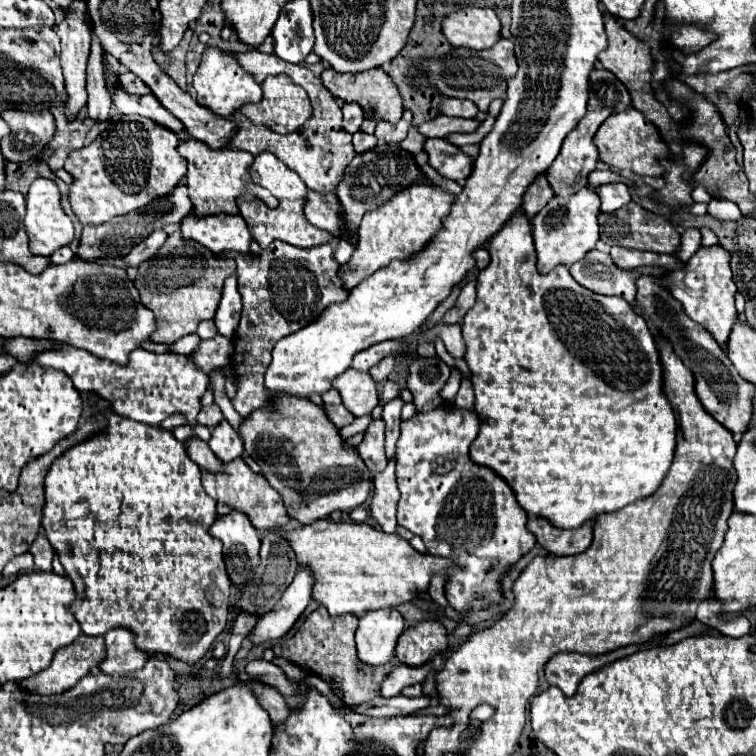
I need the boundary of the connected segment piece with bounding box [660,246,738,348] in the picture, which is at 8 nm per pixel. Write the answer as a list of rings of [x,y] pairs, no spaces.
[[[720,246],[712,248],[700,248],[682,270],[672,270],[666,272],[660,278],[660,286],[664,286],[684,308],[684,312],[700,324],[706,332],[714,336],[720,348],[726,346],[726,340],[730,336],[732,324],[736,320],[736,308],[734,308],[734,294],[736,294],[736,284],[732,280],[730,272],[730,254],[722,250]]]

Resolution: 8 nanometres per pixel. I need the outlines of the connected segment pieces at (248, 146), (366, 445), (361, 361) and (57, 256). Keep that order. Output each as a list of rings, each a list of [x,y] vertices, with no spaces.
[[[250,50],[246,54],[236,56],[240,58],[240,66],[250,72],[254,76],[256,82],[264,82],[268,76],[278,76],[278,74],[288,74],[296,84],[300,84],[310,100],[312,100],[312,108],[314,108],[314,116],[296,132],[292,134],[276,134],[272,130],[266,130],[266,126],[254,126],[252,122],[246,122],[242,118],[240,112],[236,112],[232,116],[232,120],[238,122],[238,134],[230,140],[232,148],[238,150],[246,150],[252,156],[258,156],[262,152],[272,152],[278,160],[282,160],[290,170],[294,170],[310,190],[328,194],[334,192],[336,186],[342,182],[344,178],[344,170],[350,164],[350,160],[356,156],[356,150],[352,146],[352,134],[346,134],[340,130],[340,122],[342,122],[342,110],[336,104],[336,100],[332,98],[332,94],[322,86],[320,78],[316,78],[306,66],[302,64],[290,64],[290,62],[282,62],[280,58],[272,56],[272,54],[262,54],[258,50]]]
[[[382,418],[370,422],[366,436],[364,436],[362,444],[358,446],[358,454],[362,456],[364,464],[368,466],[368,470],[372,474],[378,474],[386,468],[388,458],[384,454],[384,422],[382,422]]]
[[[386,340],[380,342],[376,346],[370,346],[362,352],[358,352],[352,360],[352,368],[368,372],[372,366],[376,366],[386,354],[398,354],[398,352],[406,352],[406,346],[402,346],[398,340]]]
[[[62,246],[62,248],[58,248],[52,256],[50,256],[50,260],[52,260],[52,264],[66,264],[66,262],[70,262],[74,258],[74,254],[72,254],[72,250],[68,248],[68,246]]]

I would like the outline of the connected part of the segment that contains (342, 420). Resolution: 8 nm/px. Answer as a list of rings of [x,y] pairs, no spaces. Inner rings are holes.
[[[322,404],[322,410],[326,412],[326,416],[330,418],[330,422],[336,426],[336,428],[342,428],[346,424],[350,424],[354,420],[354,416],[346,410],[346,406],[328,406],[328,404]]]

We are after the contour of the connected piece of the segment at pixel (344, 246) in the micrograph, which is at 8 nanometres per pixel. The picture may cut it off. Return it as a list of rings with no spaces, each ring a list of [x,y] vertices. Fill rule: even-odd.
[[[338,242],[334,256],[336,256],[336,260],[340,264],[346,264],[350,260],[350,256],[352,256],[352,244],[350,242]]]

